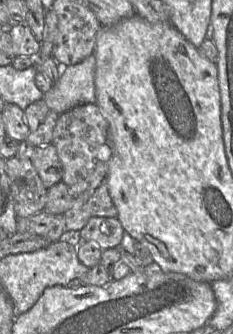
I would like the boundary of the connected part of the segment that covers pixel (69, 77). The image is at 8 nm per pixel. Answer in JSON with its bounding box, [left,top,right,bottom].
[44,53,95,115]

